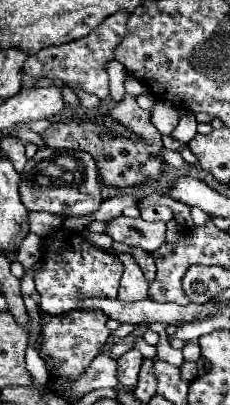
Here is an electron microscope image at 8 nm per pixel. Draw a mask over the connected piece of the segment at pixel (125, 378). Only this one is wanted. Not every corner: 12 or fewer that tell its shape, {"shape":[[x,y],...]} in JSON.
{"shape":[[137,349],[119,361],[119,383],[135,389],[143,362]]}

